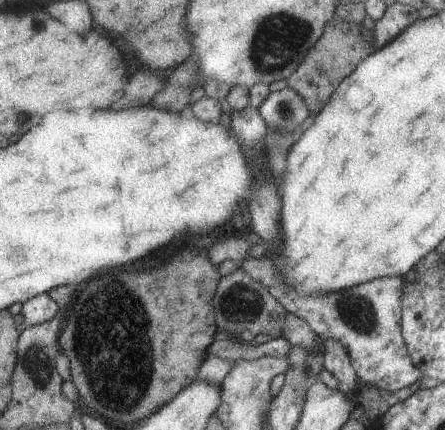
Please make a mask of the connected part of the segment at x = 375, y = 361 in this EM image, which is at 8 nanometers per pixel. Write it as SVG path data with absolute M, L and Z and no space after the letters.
M271 256L248 258L240 268L260 281L269 293L293 315L307 321L311 329L323 339L335 339L349 353L353 369L357 372L361 384L366 384L390 392L399 391L413 385L422 373L413 365L408 354L407 344L402 334L402 299L405 293L405 277L391 276L376 278L349 289L333 293L315 293L302 296L283 281L277 273Z

